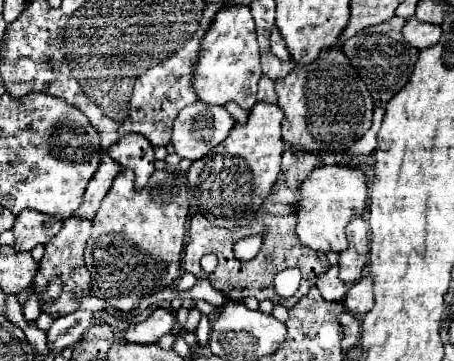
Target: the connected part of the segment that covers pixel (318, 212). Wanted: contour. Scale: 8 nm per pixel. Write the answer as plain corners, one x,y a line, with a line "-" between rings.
319,166
297,188
299,206
295,212
295,234
303,246
317,252
341,252
347,246
345,226
353,214
367,206
367,178
351,166

